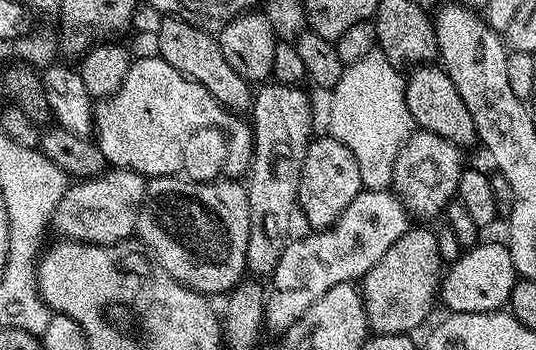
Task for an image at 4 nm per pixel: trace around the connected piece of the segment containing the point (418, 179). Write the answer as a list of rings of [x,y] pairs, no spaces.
[[[417,128],[413,134],[403,144],[403,148],[399,152],[399,156],[395,160],[395,172],[393,173],[392,191],[401,199],[405,209],[409,211],[414,219],[417,218],[433,218],[444,215],[446,206],[454,201],[457,193],[457,185],[459,184],[459,176],[463,169],[461,163],[462,147],[456,142],[447,140],[443,136],[435,136],[435,132],[427,132],[426,130]]]

